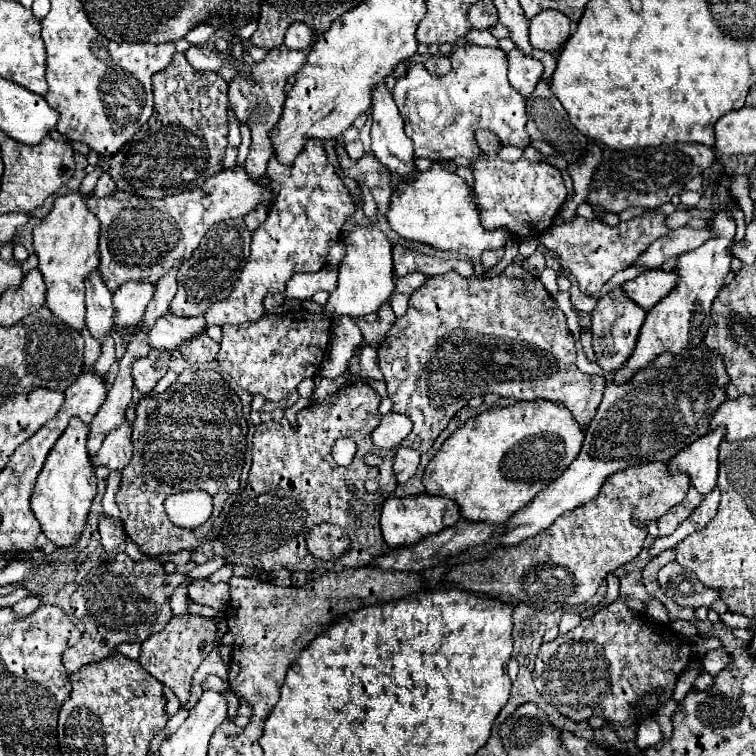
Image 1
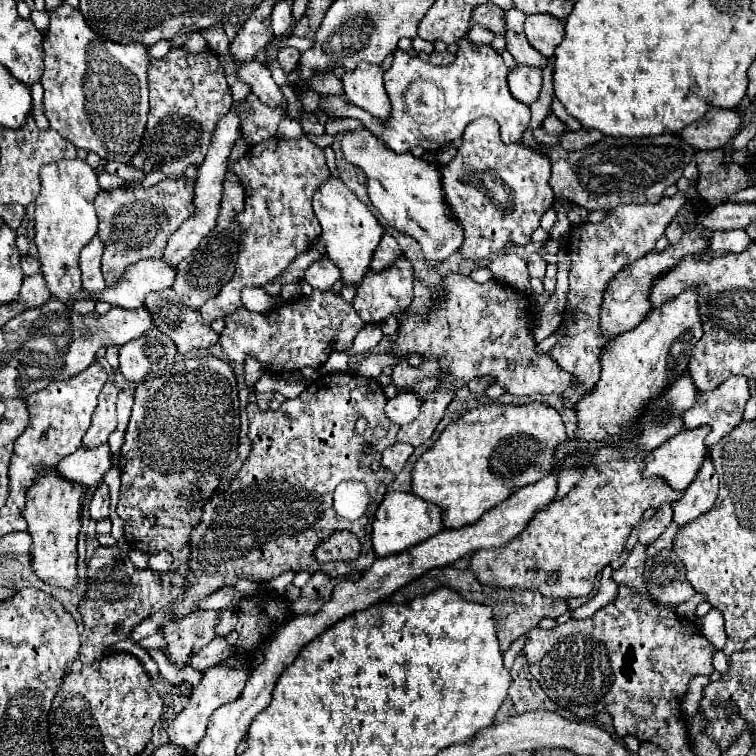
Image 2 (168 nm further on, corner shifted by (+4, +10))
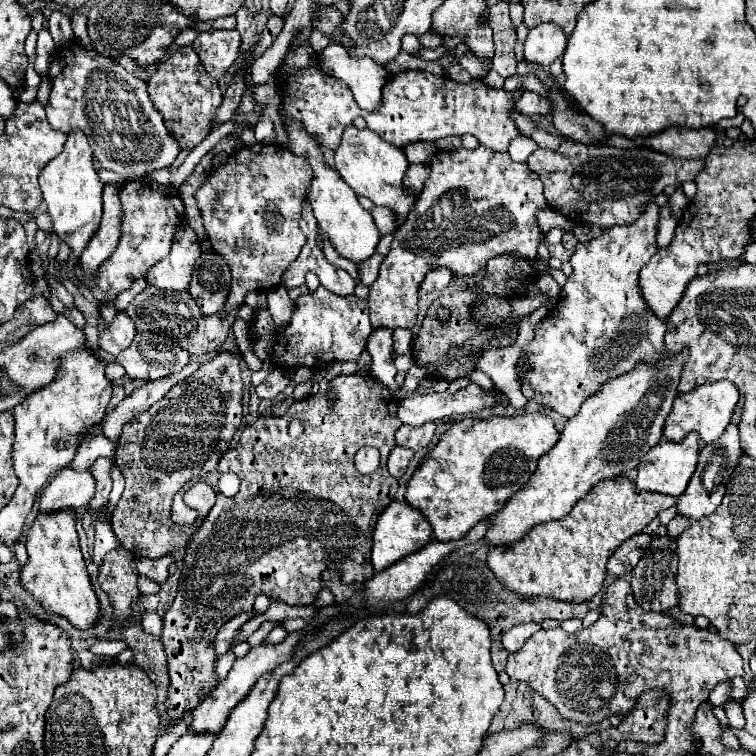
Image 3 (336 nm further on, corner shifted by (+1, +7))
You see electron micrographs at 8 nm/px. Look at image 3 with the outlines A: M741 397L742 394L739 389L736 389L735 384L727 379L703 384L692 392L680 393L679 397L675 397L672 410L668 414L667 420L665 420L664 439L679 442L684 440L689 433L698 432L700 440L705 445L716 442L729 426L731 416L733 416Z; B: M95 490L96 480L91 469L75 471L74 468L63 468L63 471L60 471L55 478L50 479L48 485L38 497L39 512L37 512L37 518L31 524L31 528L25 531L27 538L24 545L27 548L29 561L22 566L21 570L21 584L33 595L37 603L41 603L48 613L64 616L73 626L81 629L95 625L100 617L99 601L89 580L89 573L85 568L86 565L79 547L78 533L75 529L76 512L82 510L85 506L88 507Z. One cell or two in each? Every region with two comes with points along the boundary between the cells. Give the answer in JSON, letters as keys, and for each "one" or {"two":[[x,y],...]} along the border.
{"A":"one","B":{"two":[[39,511],[46,511],[48,513],[66,507],[76,511]]}}

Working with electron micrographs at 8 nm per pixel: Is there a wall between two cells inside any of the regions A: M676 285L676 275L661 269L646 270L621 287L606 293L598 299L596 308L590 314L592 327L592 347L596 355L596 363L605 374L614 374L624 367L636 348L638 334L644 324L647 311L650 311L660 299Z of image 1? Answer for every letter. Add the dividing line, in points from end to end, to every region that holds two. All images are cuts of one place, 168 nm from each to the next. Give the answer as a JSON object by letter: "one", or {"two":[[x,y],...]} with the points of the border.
{"A":{"two":[[620,287],[634,302],[646,311]]}}

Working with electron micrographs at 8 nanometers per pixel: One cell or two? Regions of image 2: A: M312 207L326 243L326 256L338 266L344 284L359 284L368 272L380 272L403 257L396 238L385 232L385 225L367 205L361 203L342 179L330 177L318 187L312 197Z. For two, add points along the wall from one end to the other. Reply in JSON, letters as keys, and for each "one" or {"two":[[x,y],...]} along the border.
{"A":{"two":[[385,232],[371,255],[370,270]]}}

